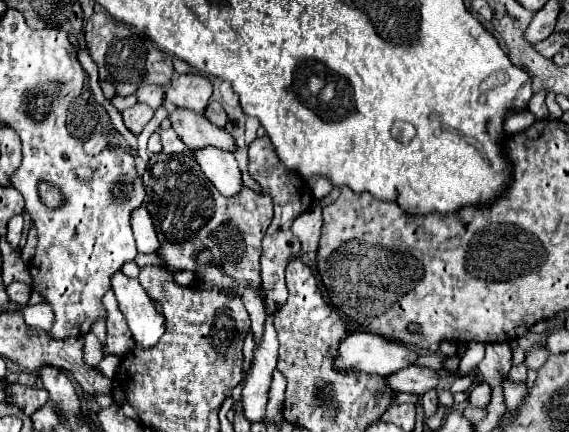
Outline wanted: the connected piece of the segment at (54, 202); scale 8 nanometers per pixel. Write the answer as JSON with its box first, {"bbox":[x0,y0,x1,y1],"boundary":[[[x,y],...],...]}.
{"bbox":[37,182,63,208],"boundary":[[[39,182],[37,190],[39,190],[39,198],[43,200],[43,204],[47,208],[59,208],[59,204],[63,204],[63,194],[57,188],[53,188],[51,184]]]}

